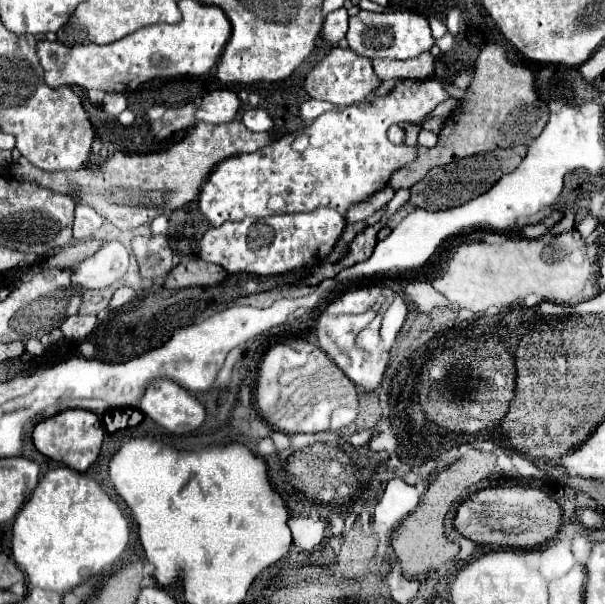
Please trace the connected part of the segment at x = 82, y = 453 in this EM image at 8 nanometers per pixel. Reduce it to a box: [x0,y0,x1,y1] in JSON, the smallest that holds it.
[32,409,106,471]

